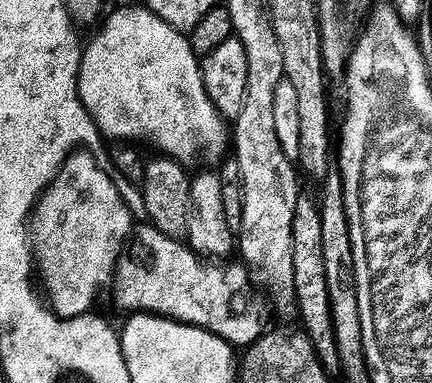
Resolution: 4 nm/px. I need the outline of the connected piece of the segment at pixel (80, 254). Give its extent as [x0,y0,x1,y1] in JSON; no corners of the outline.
[30,156,134,317]

